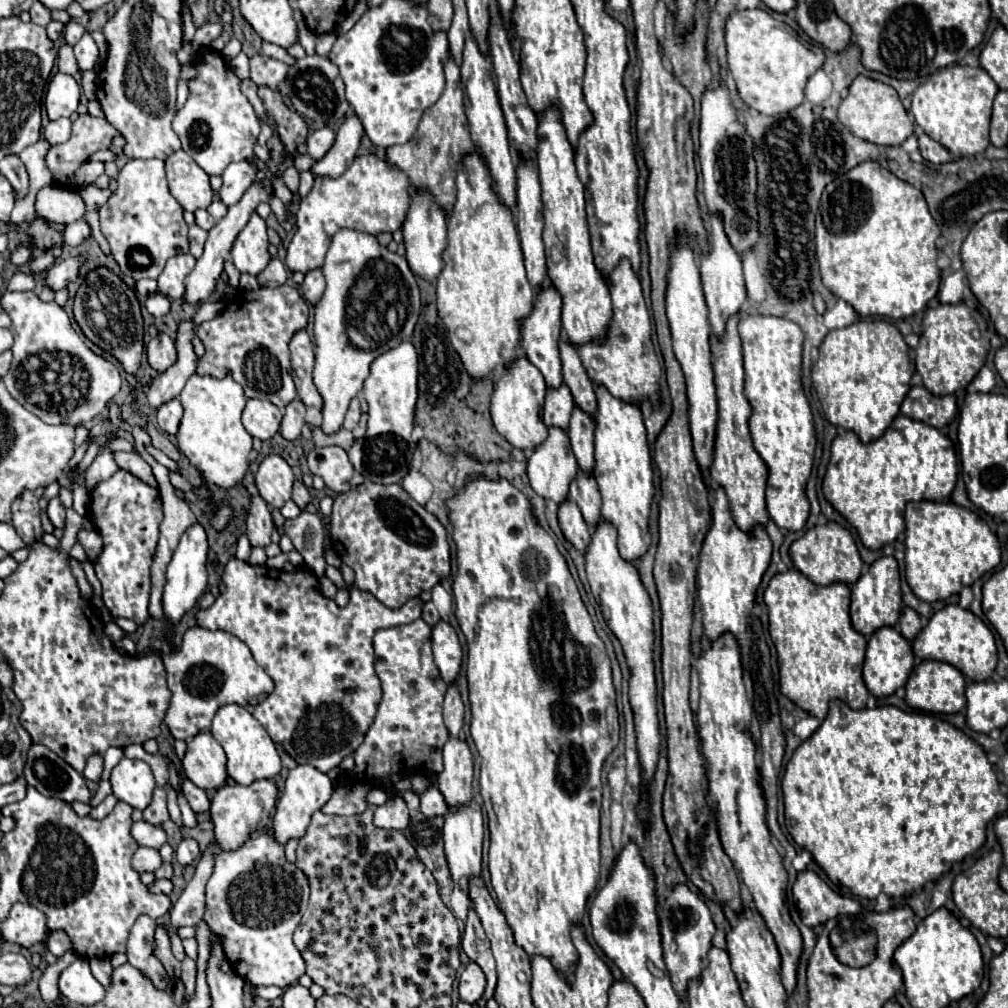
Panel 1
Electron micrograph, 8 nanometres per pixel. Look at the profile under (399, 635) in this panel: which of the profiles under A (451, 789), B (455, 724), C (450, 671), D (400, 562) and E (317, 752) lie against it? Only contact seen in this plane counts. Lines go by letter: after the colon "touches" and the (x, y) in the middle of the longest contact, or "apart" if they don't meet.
A: touches (442, 757)
B: touches (442, 712)
C: touches (435, 661)
D: apart
E: touches (377, 675)

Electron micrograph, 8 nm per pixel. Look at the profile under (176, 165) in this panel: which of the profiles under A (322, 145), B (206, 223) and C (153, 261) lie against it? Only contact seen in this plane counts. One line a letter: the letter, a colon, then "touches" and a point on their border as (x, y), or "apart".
A: apart
B: touches (200, 208)
C: touches (169, 188)

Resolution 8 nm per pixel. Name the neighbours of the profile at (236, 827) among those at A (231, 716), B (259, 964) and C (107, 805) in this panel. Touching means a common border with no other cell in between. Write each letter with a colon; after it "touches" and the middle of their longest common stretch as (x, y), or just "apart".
A: touches (252, 782)
B: touches (236, 848)
C: apart

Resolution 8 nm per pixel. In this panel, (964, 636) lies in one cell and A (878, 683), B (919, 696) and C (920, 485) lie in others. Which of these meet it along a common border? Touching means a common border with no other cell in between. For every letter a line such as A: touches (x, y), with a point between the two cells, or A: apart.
A: touches (911, 649)
B: touches (951, 666)
C: apart

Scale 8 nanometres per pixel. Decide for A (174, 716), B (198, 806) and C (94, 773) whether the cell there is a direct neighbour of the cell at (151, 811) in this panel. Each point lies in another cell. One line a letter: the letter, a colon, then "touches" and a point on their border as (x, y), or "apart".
A: apart
B: apart
C: apart

